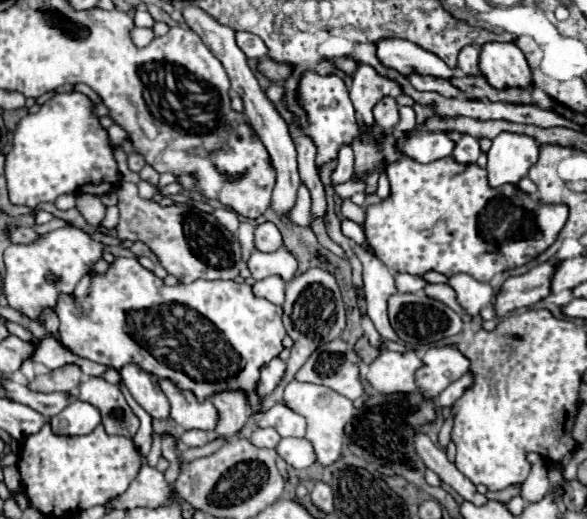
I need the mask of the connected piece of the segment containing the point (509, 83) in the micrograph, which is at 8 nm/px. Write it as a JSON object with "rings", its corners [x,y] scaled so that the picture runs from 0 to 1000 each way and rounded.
{"rings":[[[825,83],[818,98],[818,137],[845,171],[899,168],[906,160],[899,118],[876,83]]]}

